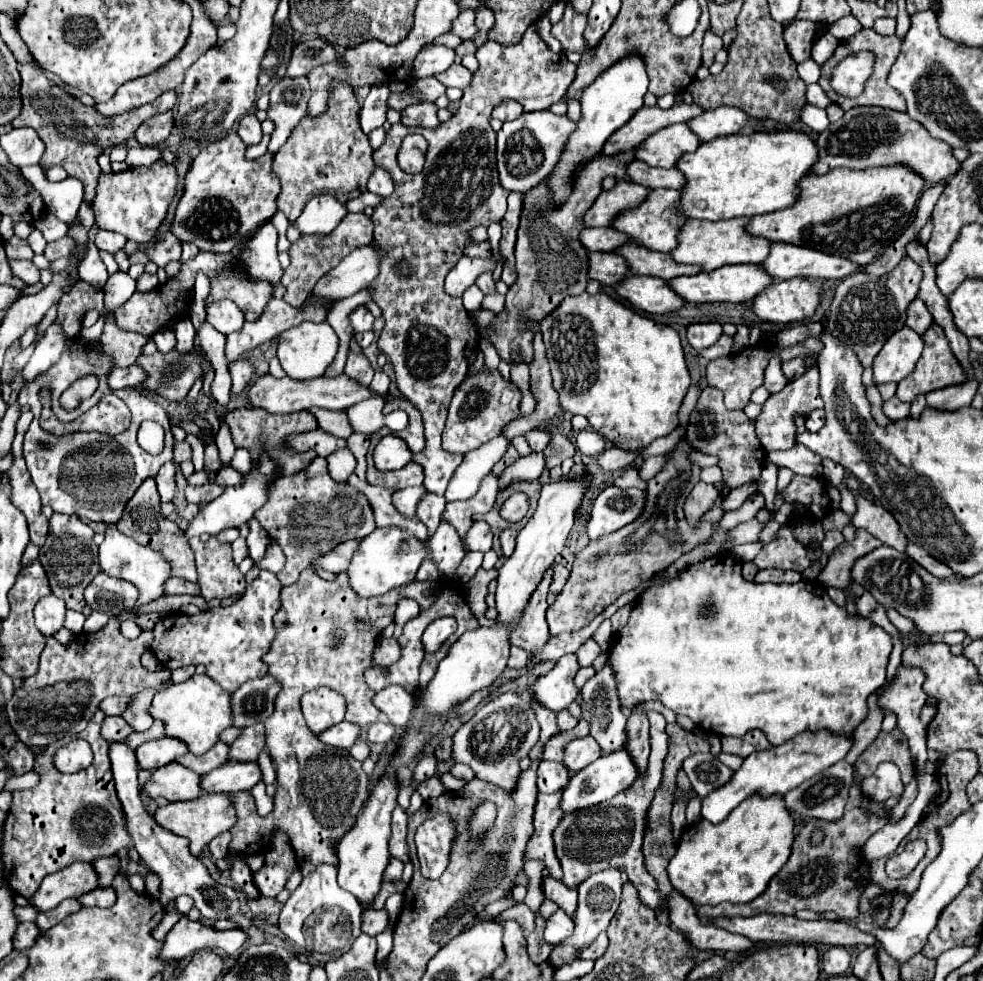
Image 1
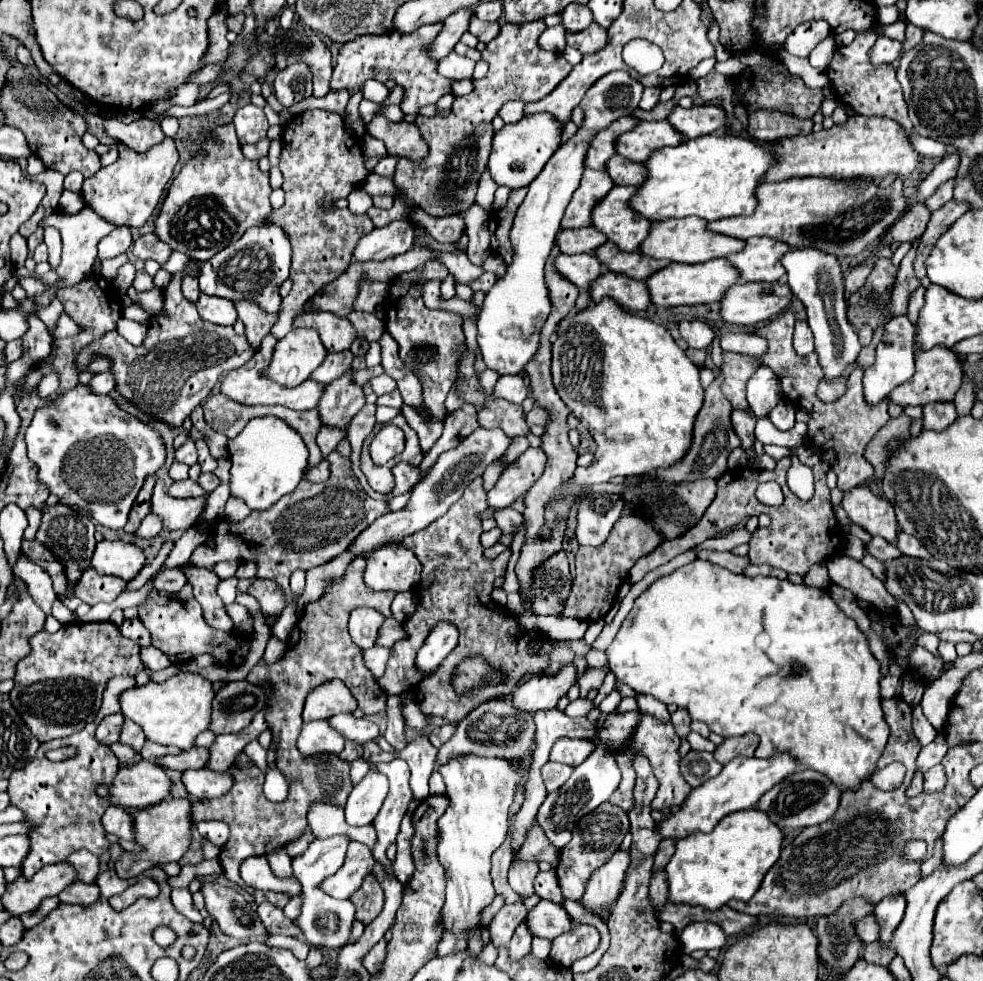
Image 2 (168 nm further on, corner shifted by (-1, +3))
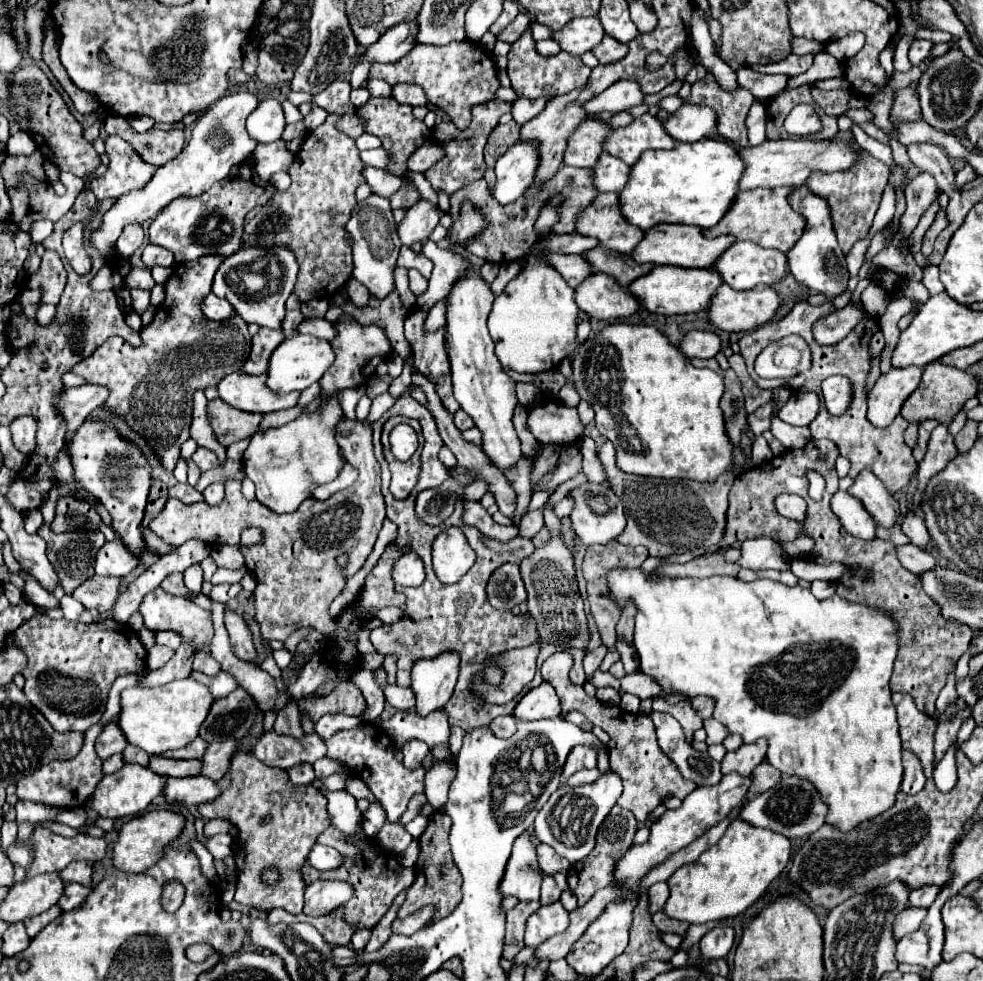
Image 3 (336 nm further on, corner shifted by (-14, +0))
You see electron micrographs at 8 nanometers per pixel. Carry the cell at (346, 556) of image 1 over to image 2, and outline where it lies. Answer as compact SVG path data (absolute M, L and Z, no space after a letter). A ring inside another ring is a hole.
M478 428L474 430L462 444L458 444L454 450L448 450L444 452L438 462L430 468L428 476L418 482L414 488L412 488L412 496L410 496L410 502L406 506L406 510L400 510L400 512L390 512L386 516L380 516L374 524L370 524L350 546L348 552L356 554L356 556L364 556L368 552L372 552L374 548L378 546L384 546L388 542L402 542L402 538L414 534L414 532L420 532L424 530L430 522L434 522L436 518L440 518L460 496L462 492L466 490L466 486L484 472L484 468L500 458L506 448L510 446L510 438L504 434L504 430L500 428L492 428L492 430L486 430L486 428Z

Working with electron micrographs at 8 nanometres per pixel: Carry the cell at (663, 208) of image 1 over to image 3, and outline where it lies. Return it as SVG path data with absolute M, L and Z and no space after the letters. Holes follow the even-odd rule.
M599 193L599 197L579 213L575 231L579 235L595 237L603 247L623 255L629 255L643 237L643 231L627 223L619 213L617 193Z

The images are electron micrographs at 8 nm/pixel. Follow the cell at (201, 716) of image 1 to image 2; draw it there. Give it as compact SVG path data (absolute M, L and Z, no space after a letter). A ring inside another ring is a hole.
M178 672L162 684L148 682L140 688L126 690L120 696L120 704L124 718L130 718L140 724L148 740L164 746L176 746L180 750L190 750L196 746L198 734L210 728L210 710L214 694L216 692L212 688L212 682L204 676L192 672Z

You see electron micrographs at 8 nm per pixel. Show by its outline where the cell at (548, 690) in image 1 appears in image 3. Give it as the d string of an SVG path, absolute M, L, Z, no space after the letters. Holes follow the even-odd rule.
M541 683L539 687L527 691L513 709L513 717L519 721L537 721L559 715L561 715L559 699L549 683Z

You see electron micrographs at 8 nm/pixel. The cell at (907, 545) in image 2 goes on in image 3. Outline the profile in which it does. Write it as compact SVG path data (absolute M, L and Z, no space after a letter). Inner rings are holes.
M907 513L905 519L903 519L903 523L901 523L901 529L911 539L911 543L919 545L921 549L925 549L927 543L931 541L921 513Z

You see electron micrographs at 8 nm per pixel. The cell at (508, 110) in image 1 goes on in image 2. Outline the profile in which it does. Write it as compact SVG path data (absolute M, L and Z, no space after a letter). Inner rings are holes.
M516 100L506 102L506 104L500 108L498 116L500 116L506 124L510 124L510 122L518 122L518 120L524 116L524 102L516 102Z

